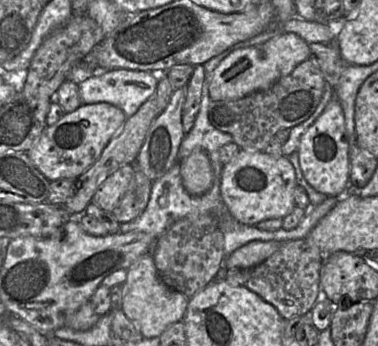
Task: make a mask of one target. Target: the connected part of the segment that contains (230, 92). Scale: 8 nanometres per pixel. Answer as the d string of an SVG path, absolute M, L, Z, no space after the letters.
M281 33L263 44L239 48L227 56L213 73L209 85L212 101L237 100L251 93L269 89L310 58L309 44L294 33Z

